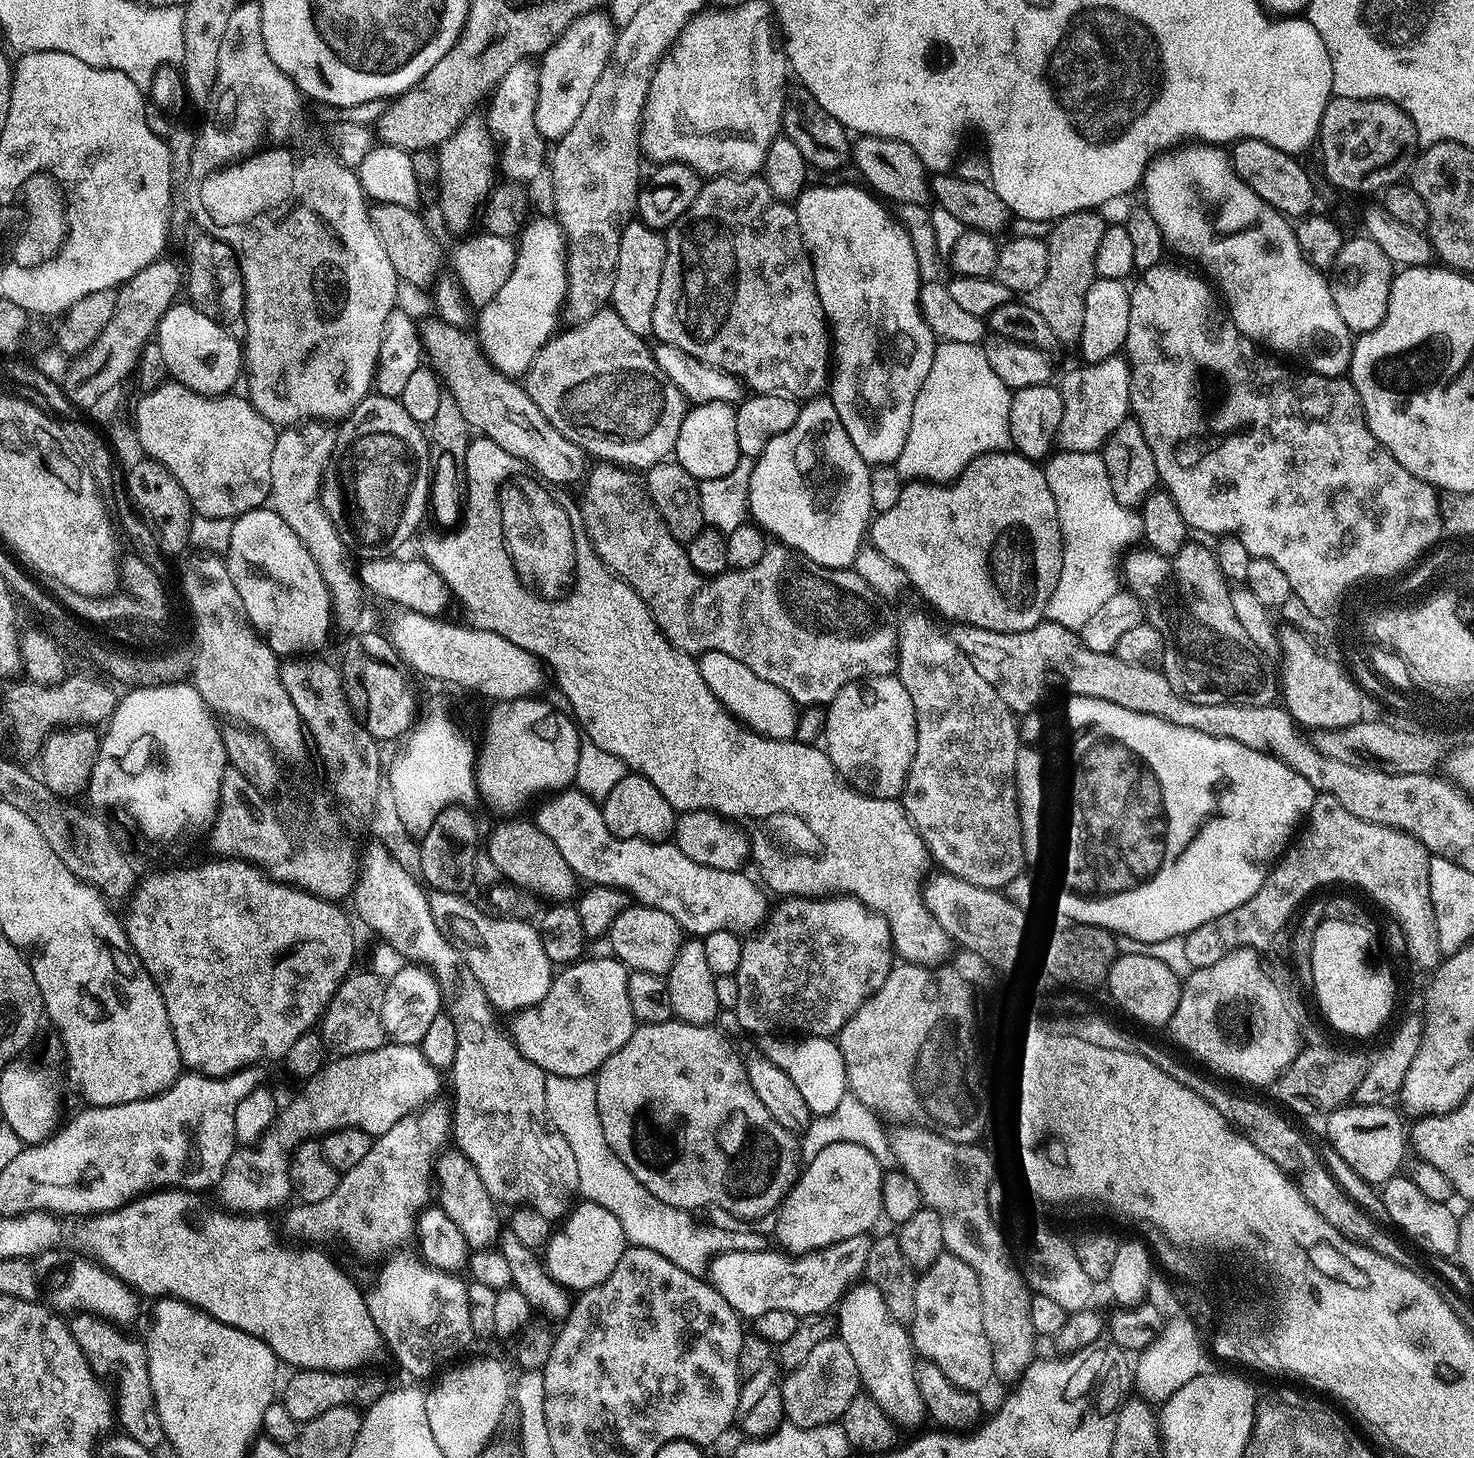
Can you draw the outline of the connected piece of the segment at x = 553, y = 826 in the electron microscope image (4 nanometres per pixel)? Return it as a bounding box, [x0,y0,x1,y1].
[534,790,766,938]

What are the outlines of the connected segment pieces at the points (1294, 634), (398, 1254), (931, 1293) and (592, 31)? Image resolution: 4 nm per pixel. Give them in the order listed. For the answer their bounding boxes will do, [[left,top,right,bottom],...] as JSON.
[[1281,626,1365,730],[366,1250,474,1380],[910,1255,994,1394],[536,11,617,142]]

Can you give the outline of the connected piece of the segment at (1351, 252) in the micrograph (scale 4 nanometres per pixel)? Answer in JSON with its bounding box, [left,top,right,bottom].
[1330,234,1394,334]

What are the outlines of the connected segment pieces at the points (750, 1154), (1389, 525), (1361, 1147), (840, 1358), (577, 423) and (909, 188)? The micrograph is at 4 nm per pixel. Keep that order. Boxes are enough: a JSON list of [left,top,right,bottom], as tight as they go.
[[594,1019,798,1222],[1124,262,1442,612],[1327,1103,1406,1186],[779,1338,862,1428],[522,306,686,470],[850,135,930,206]]

